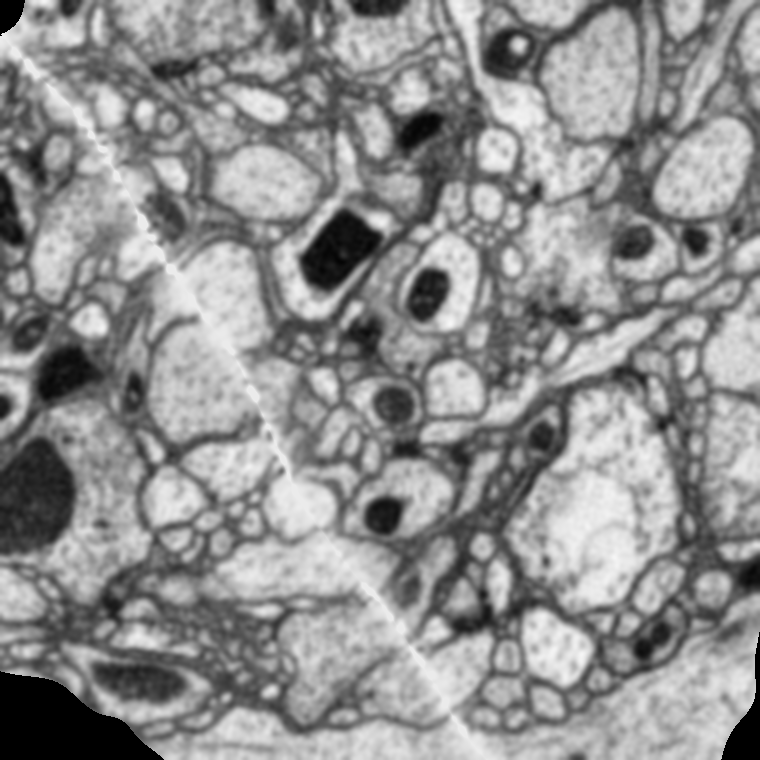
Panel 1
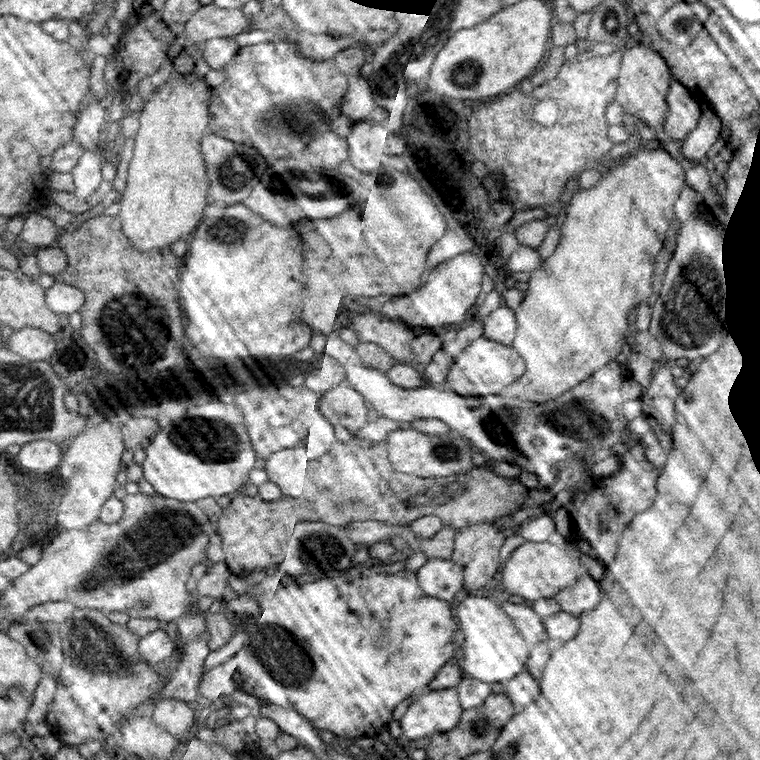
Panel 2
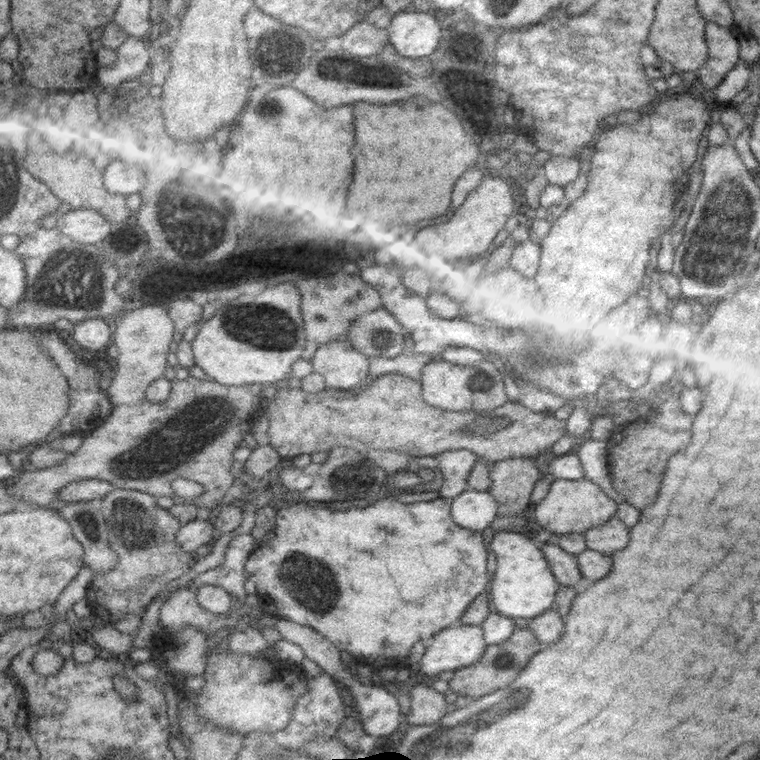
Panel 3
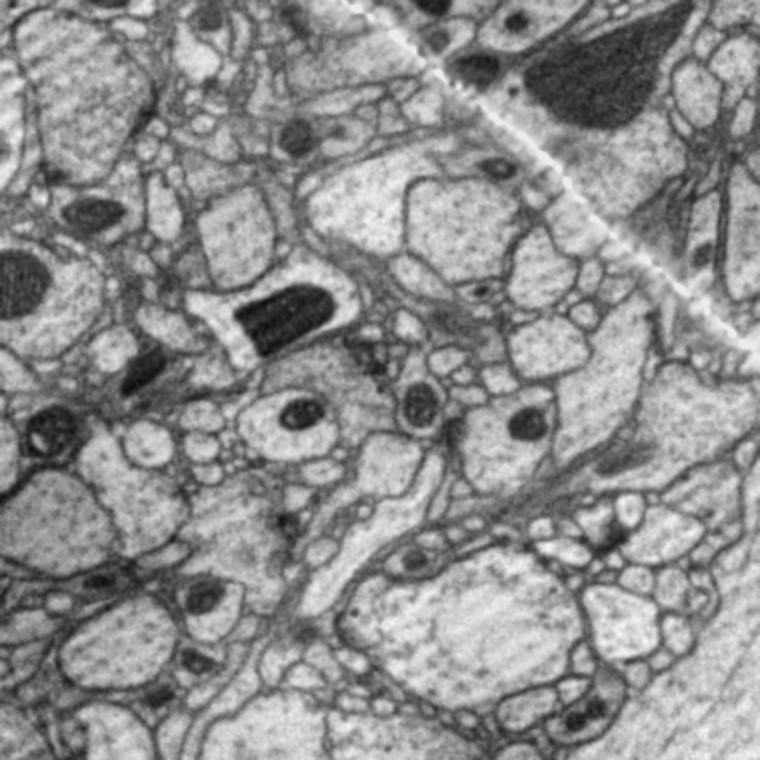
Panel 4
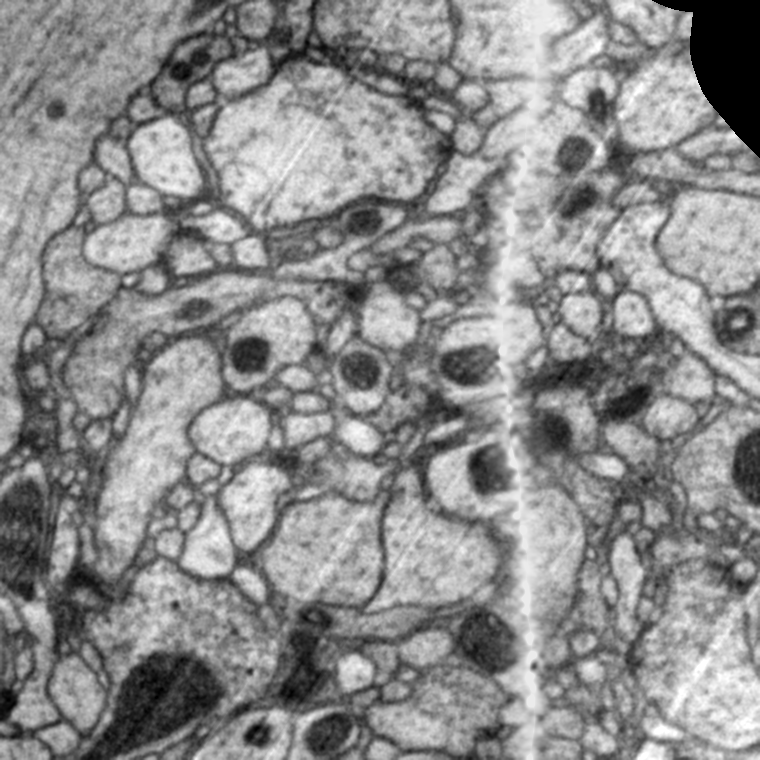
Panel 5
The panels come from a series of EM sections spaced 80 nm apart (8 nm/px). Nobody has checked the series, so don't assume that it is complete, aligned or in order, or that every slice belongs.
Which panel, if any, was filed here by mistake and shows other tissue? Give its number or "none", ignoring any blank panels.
none

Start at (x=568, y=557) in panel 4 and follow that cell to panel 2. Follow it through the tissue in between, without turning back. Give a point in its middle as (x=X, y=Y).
(x=440, y=579)

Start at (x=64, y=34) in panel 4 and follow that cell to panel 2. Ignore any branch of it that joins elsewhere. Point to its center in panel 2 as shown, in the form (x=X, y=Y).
(x=25, y=89)

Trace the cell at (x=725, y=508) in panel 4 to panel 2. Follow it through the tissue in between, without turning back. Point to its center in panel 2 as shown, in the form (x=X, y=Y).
(x=602, y=507)

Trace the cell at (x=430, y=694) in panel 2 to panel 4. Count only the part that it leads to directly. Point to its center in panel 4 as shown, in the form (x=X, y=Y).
(x=520, y=713)

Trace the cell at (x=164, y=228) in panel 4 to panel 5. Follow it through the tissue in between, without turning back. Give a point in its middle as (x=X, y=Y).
(x=625, y=568)

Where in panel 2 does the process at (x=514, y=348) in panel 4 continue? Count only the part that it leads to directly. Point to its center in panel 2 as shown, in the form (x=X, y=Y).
(x=486, y=367)

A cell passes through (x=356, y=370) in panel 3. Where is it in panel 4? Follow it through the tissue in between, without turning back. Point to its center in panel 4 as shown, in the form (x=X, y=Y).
(x=387, y=466)

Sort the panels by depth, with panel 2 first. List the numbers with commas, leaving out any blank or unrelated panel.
2, 3, 5, 1, 4

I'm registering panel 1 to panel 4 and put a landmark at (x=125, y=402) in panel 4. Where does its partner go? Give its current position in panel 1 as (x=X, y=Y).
(x=462, y=117)

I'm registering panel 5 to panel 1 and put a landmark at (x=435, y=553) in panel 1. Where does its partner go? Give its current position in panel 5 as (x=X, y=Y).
(x=227, y=296)

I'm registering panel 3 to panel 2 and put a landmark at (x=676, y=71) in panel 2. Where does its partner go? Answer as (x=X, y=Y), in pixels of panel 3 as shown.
(x=711, y=9)

